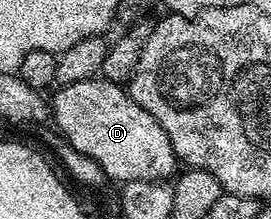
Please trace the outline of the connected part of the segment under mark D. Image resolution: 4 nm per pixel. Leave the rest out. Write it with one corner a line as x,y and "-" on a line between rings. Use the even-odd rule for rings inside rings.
90,79
62,85
56,91
58,93
51,97
51,117
54,122
57,120
56,128
61,137
68,141
75,151
96,163
106,178
114,177
117,183
165,181
178,172
179,158
173,150
167,131
163,131
157,120
147,115
147,111
143,111
143,107
139,107
139,103
135,103
120,84
104,79

